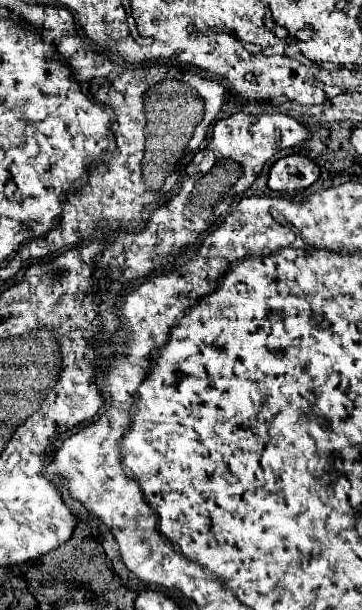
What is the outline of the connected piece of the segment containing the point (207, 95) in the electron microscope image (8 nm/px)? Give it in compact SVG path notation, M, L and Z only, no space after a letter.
M189 72L179 73L177 78L187 82L205 101L203 119L205 119L205 125L210 125L225 102L226 90L223 85Z

